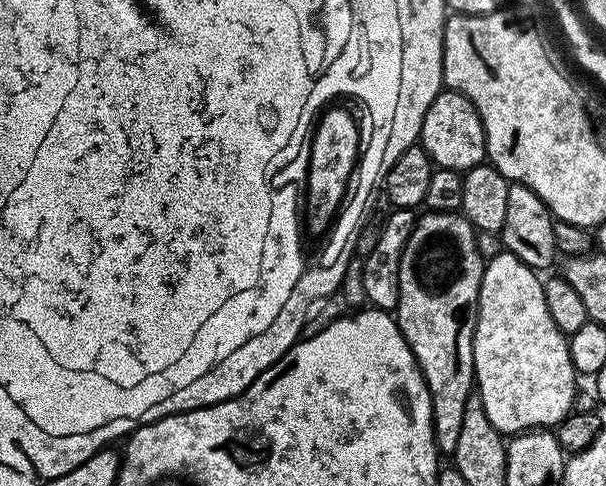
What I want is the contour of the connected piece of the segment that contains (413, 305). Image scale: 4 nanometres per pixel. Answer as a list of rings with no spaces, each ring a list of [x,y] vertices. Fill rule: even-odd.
[[[426,211],[424,215],[416,217],[399,258],[395,319],[417,359],[429,391],[438,453],[451,454],[459,442],[459,429],[463,427],[463,410],[467,410],[467,398],[475,392],[473,335],[477,329],[479,286],[483,282],[483,270],[487,261],[479,254],[475,229],[464,216],[457,212],[431,211]]]

